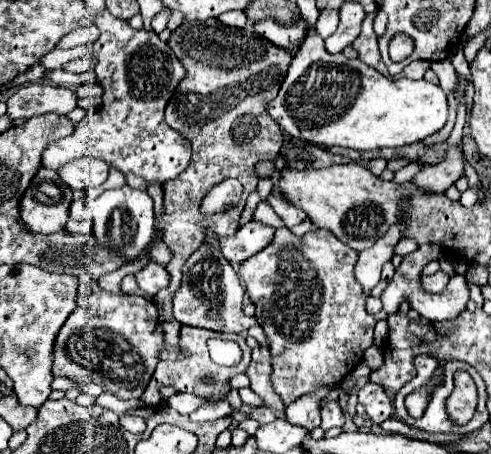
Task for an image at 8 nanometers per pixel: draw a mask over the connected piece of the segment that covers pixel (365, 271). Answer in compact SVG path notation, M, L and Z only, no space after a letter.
M393 225L385 233L385 237L381 237L371 249L365 249L363 253L359 253L359 261L355 265L355 277L361 283L367 297L371 295L371 289L379 283L381 267L385 261L391 259L393 247L401 239L401 231L403 231L403 225Z

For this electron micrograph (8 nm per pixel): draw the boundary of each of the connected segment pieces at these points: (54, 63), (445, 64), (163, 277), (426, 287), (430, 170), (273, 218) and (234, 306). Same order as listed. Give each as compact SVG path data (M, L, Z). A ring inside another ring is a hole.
M81 45L81 47L73 47L73 49L55 49L55 51L47 53L47 55L41 59L41 65L45 65L49 71L61 69L65 63L75 61L75 59L81 59L81 57L87 55L89 51L91 51L89 45Z
M443 59L439 63L431 63L431 69L437 73L441 89L449 95L453 91L453 87L457 85L457 73L455 73L455 67L451 65L451 61Z
M151 261L139 273L135 273L135 277L137 277L139 289L143 289L143 293L149 295L149 297L155 297L161 289L169 287L169 281L171 281L169 271L165 267L161 267L159 263L155 263L155 261Z
M437 271L437 273L431 275L431 277L421 277L423 291L427 291L427 293L439 293L439 291L445 289L447 283L449 283L449 275L443 273L443 271Z
M461 101L459 111L457 111L457 123L455 129L451 131L449 139L447 139L447 151L445 151L445 159L437 165L429 165L425 167L419 175L413 177L415 185L421 185L421 189L427 189L431 193L445 193L449 185L453 185L461 175L463 175L463 149L461 149L461 141L463 141L463 125L465 125L465 101Z
M269 203L265 205L265 211L259 211L259 209L255 211L253 221L259 221L259 223L263 223L263 225L271 225L271 227L279 227L279 225L283 225L283 221L277 217L277 213L271 209Z
M205 227L205 241L183 265L183 285L173 297L173 317L183 325L225 333L245 333L247 329L259 325L259 321L257 317L247 317L243 313L245 289L241 287L241 281L231 263L227 263L227 259L219 253L219 247L213 245L215 239L215 231Z

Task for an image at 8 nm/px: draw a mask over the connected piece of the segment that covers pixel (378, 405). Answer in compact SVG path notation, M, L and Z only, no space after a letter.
M367 383L359 389L359 403L365 407L367 415L373 419L373 423L381 425L385 419L393 415L393 403L383 387L375 383Z

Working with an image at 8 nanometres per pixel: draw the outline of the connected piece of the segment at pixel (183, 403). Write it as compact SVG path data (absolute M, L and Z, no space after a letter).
M178 392L169 398L166 398L168 406L177 410L183 415L190 415L193 411L206 403L214 403L214 401L205 401L193 394Z

